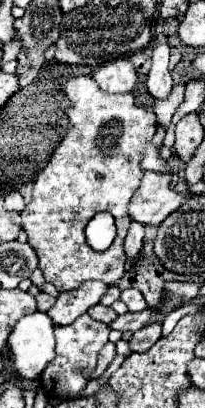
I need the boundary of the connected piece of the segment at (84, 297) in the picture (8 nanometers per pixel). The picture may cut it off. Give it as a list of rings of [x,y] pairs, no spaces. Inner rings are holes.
[[[85,281],[81,287],[61,293],[47,315],[55,325],[71,325],[79,315],[87,313],[89,307],[97,305],[107,289],[101,281]]]

